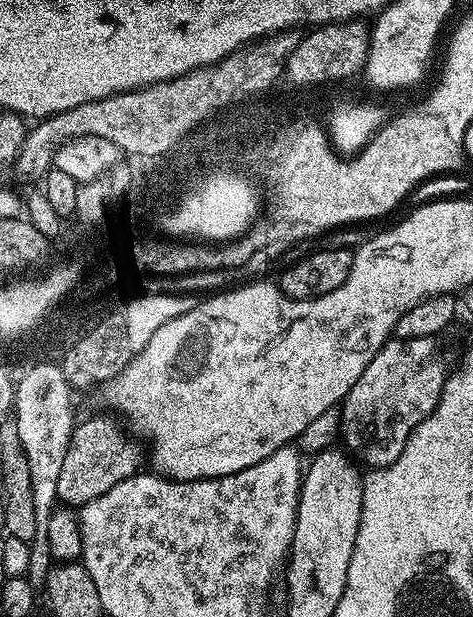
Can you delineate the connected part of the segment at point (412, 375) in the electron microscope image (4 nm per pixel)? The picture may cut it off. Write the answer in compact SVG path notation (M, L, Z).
M396 336L392 337L382 346L375 354L375 358L368 363L366 370L363 370L363 374L360 375L359 381L355 382L355 386L351 388L348 394L339 408L339 426L341 429L341 436L346 444L355 452L357 452L360 458L372 469L386 468L387 466L394 465L399 460L400 454L406 448L406 443L410 438L410 434L425 421L426 415L433 412L435 406L438 404L439 398L442 396L442 388L445 385L445 381L448 377L449 370L445 368L445 362L442 354L439 352L437 346L438 341L434 337L427 338L415 338L415 339L399 339Z

